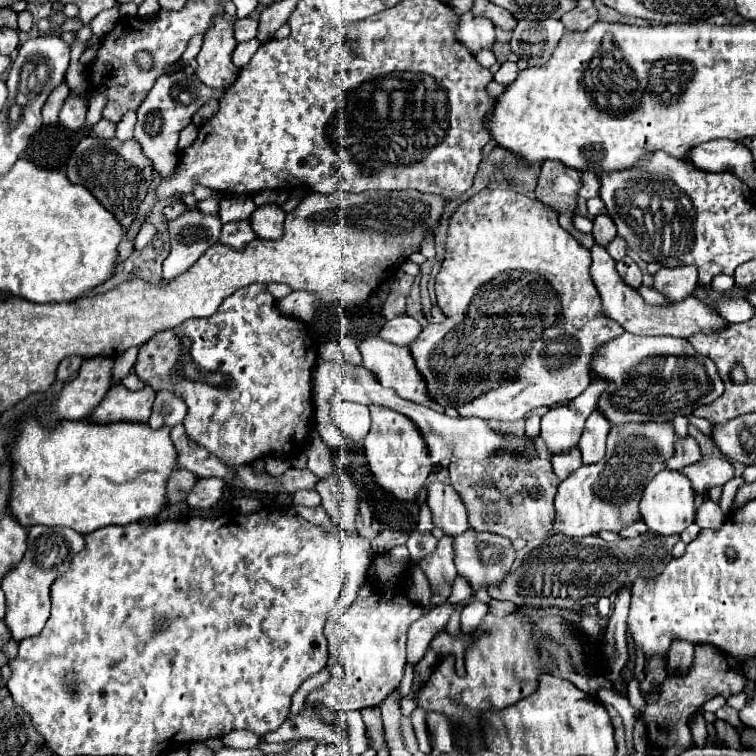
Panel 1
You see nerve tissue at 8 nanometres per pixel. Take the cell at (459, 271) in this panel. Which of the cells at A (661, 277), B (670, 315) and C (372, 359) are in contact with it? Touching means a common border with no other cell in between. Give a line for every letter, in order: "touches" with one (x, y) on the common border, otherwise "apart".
A: apart
B: touches (589, 271)
C: touches (422, 379)

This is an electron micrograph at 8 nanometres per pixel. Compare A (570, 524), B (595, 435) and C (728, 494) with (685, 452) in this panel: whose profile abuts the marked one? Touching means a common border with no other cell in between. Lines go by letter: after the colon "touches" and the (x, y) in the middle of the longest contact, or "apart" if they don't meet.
A: touches (671, 455)
B: apart
C: apart

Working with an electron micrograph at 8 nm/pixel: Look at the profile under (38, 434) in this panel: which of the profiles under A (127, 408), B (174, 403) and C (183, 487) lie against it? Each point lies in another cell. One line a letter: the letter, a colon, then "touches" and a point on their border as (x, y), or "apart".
A: touches (117, 421)
B: touches (158, 428)
C: touches (166, 485)

